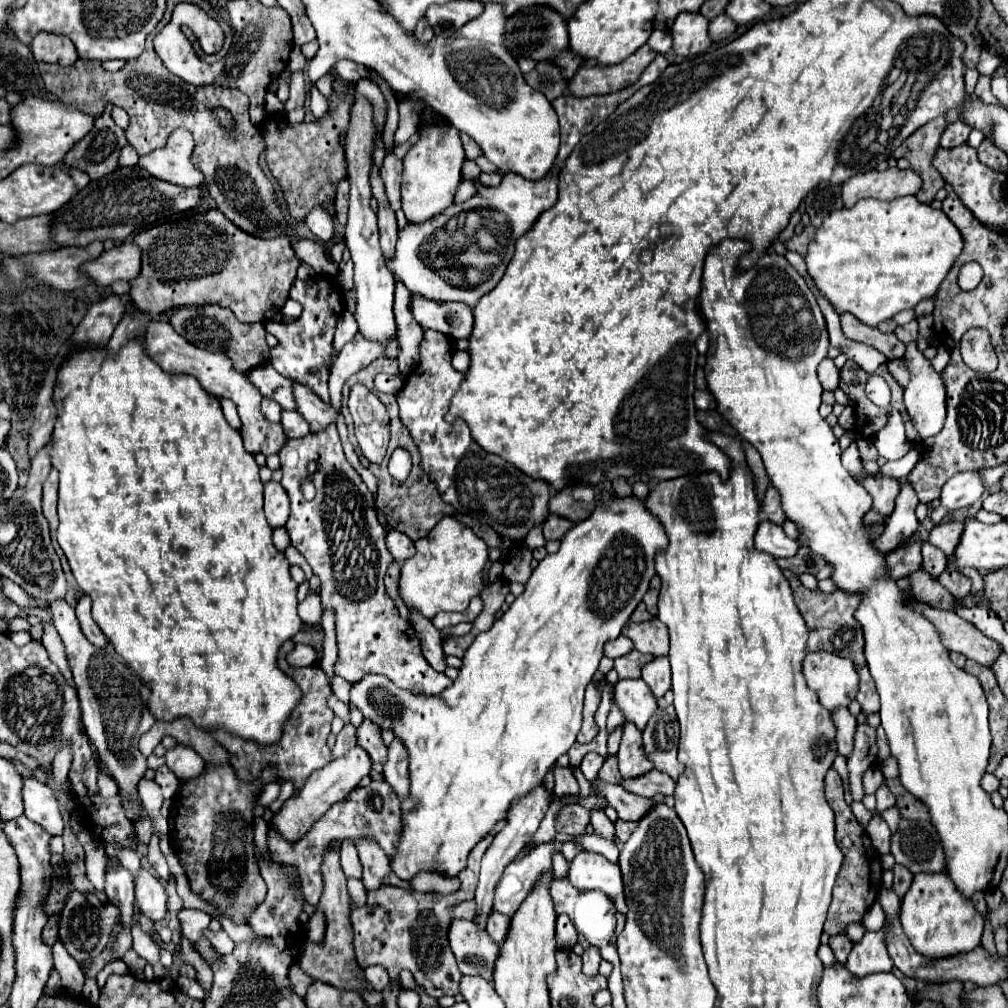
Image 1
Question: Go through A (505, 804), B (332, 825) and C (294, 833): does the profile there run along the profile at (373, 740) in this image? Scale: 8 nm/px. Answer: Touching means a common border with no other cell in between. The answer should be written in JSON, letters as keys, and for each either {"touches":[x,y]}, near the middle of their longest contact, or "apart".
{"A":{"touches":[374,722]},"B":"apart","C":{"touches":[365,751]}}

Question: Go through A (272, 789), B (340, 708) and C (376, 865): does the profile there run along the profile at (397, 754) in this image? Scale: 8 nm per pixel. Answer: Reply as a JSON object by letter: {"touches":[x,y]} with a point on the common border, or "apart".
{"A":"apart","B":"apart","C":"apart"}

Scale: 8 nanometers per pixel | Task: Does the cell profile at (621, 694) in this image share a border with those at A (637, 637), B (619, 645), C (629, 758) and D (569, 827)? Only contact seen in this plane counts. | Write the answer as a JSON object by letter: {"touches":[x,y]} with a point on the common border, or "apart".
{"A":"apart","B":"apart","C":{"touches":[635,725]},"D":"apart"}

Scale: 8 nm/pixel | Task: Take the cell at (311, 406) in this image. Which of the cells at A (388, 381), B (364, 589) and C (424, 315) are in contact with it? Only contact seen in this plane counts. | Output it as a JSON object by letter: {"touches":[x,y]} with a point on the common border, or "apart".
{"A":"apart","B":{"touches":[322,430]},"C":"apart"}

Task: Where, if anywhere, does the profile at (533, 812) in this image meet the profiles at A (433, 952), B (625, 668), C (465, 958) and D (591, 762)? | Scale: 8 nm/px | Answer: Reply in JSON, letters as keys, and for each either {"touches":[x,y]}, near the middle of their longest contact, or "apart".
{"A":{"touches":[482,857]},"B":"apart","C":{"touches":[478,926]},"D":"apart"}

